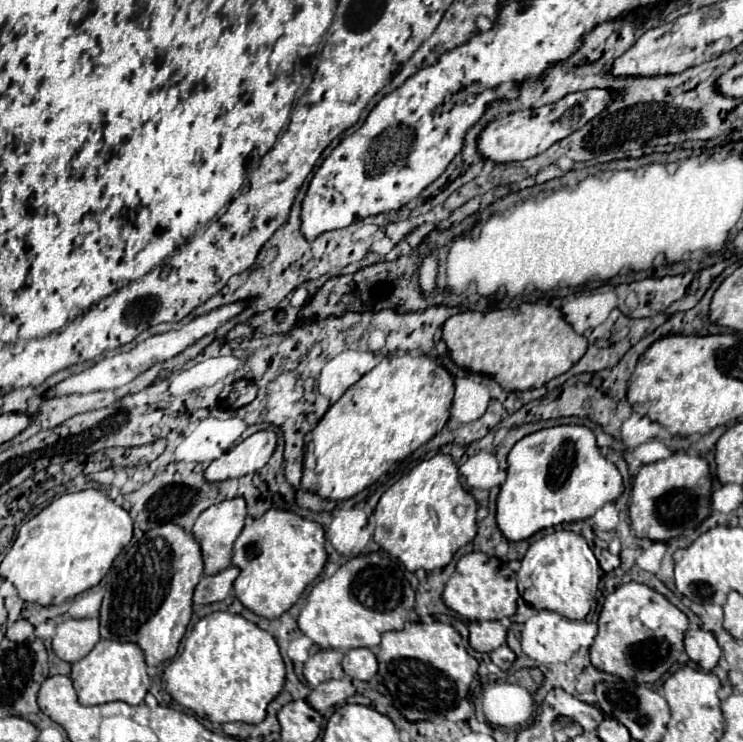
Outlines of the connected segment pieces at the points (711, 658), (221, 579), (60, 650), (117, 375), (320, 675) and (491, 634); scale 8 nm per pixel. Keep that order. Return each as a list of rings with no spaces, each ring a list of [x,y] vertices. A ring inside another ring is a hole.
[[[688,629],[684,635],[684,647],[688,657],[700,665],[704,671],[712,671],[722,655],[714,633],[704,629]]]
[[[230,565],[230,567],[226,567],[224,571],[220,571],[216,575],[202,577],[200,583],[196,585],[196,591],[194,591],[194,603],[222,601],[230,593],[230,589],[232,589],[238,575],[240,575],[240,569]]]
[[[66,619],[56,629],[52,649],[62,661],[76,663],[86,657],[98,641],[98,619]]]
[[[234,301],[228,305],[222,305],[220,309],[214,309],[206,315],[200,315],[196,319],[192,319],[188,325],[184,325],[178,331],[170,331],[170,333],[162,333],[162,335],[154,335],[150,339],[146,339],[144,343],[138,343],[134,349],[126,351],[126,353],[118,353],[114,357],[106,357],[102,361],[98,361],[96,365],[92,365],[90,369],[84,369],[78,375],[72,375],[68,379],[64,379],[62,383],[58,383],[56,387],[52,387],[50,391],[44,393],[44,397],[60,397],[60,395],[68,395],[68,393],[92,393],[92,391],[102,391],[102,389],[116,389],[122,387],[126,383],[130,383],[134,377],[138,377],[140,373],[148,371],[152,365],[156,363],[164,363],[168,359],[172,359],[174,355],[182,353],[186,347],[190,347],[192,343],[196,343],[200,337],[208,335],[208,333],[216,333],[216,329],[230,321],[232,317],[236,317],[236,313],[240,313],[244,309],[244,305],[248,305],[248,301]]]
[[[320,649],[314,657],[310,657],[304,665],[306,681],[316,687],[328,679],[342,679],[346,673],[340,665],[342,653],[336,649]]]
[[[472,621],[470,629],[470,645],[476,651],[490,653],[506,643],[506,629],[498,621]]]

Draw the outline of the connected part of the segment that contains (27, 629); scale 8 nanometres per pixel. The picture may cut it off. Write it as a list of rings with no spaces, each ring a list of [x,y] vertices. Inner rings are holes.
[[[18,619],[16,623],[12,623],[8,629],[6,629],[6,637],[10,641],[34,641],[36,635],[34,635],[34,627],[26,621],[26,619]]]

